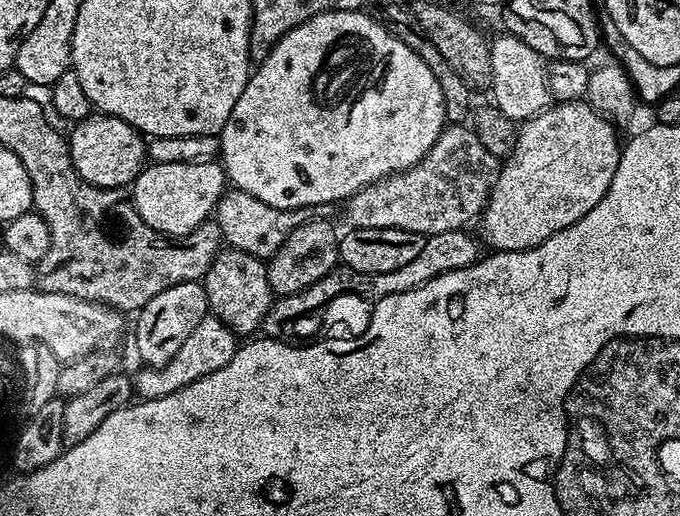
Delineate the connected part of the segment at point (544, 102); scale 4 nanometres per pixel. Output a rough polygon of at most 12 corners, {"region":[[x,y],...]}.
{"region":[[492,36],[491,98],[523,122],[553,103],[545,57]]}

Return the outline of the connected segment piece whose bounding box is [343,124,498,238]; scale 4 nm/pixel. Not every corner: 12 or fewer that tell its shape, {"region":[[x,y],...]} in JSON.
{"region":[[448,124],[414,166],[349,196],[347,227],[464,230],[498,160]]}

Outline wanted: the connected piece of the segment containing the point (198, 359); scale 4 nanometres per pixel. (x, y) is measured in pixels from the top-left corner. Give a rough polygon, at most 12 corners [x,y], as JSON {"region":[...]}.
{"region":[[210,314],[161,368],[135,373],[157,400],[234,358],[237,333]]}

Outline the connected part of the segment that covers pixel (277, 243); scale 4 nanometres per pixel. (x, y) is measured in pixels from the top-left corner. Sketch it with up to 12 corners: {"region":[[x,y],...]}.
{"region":[[238,187],[214,219],[224,244],[267,261],[314,208],[275,208]]}

